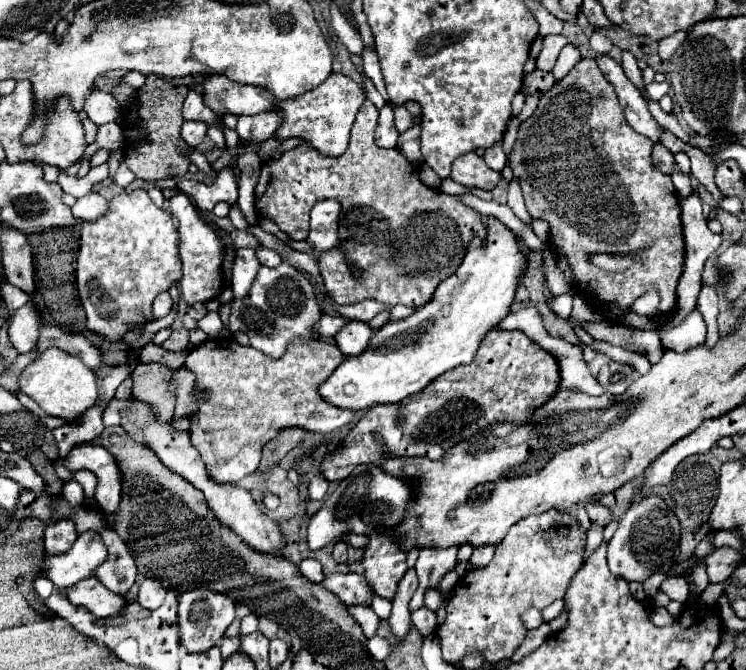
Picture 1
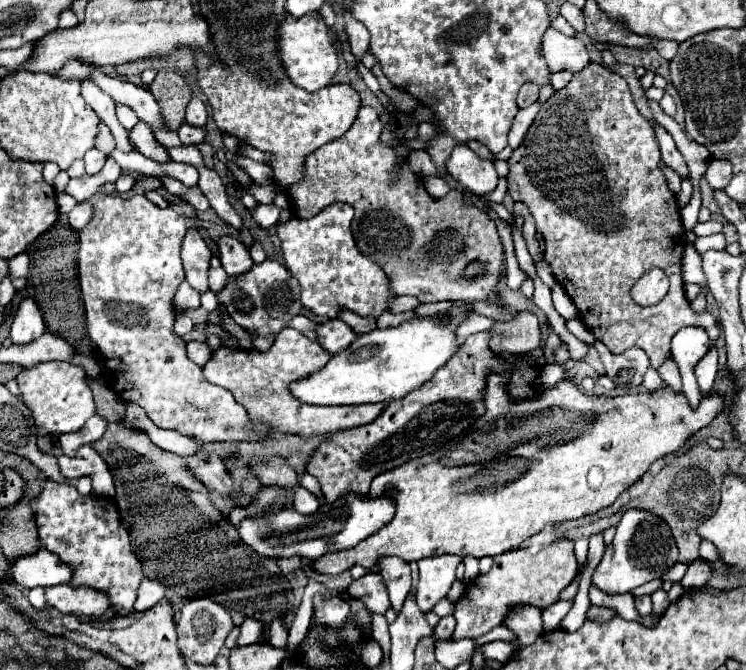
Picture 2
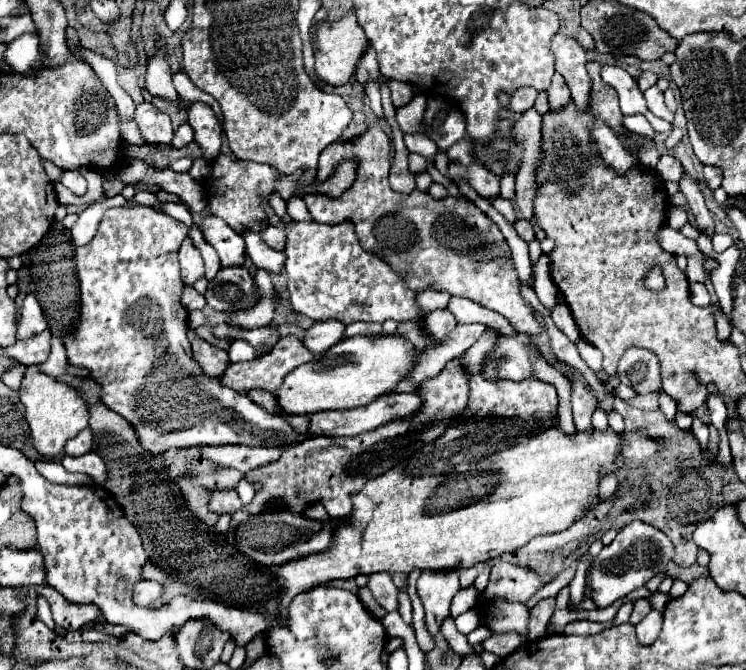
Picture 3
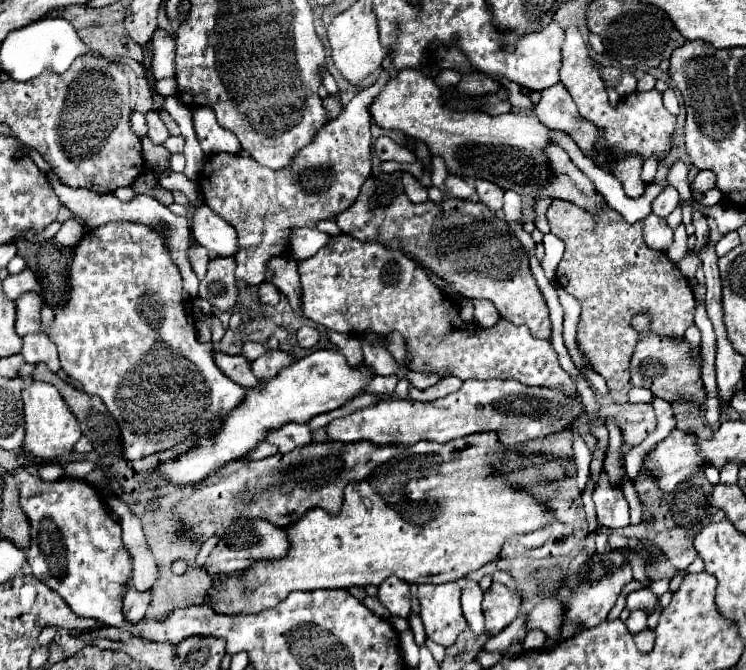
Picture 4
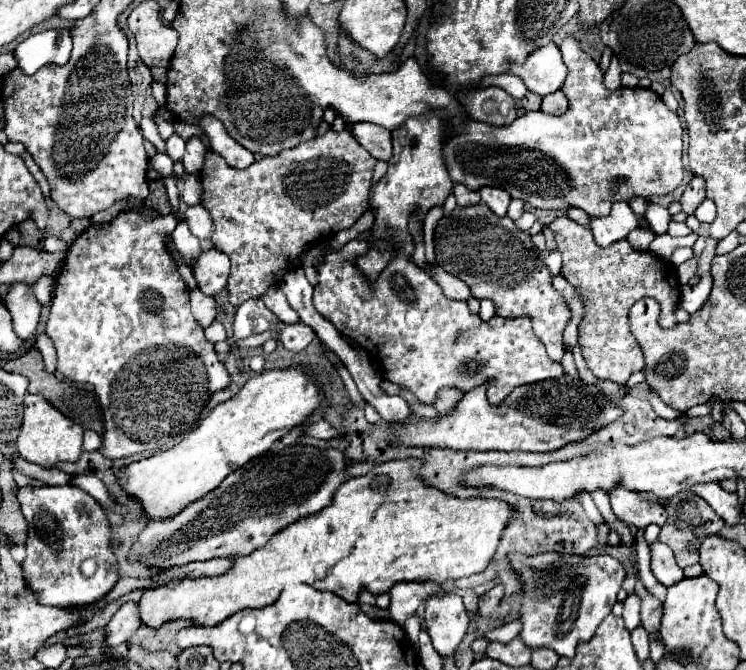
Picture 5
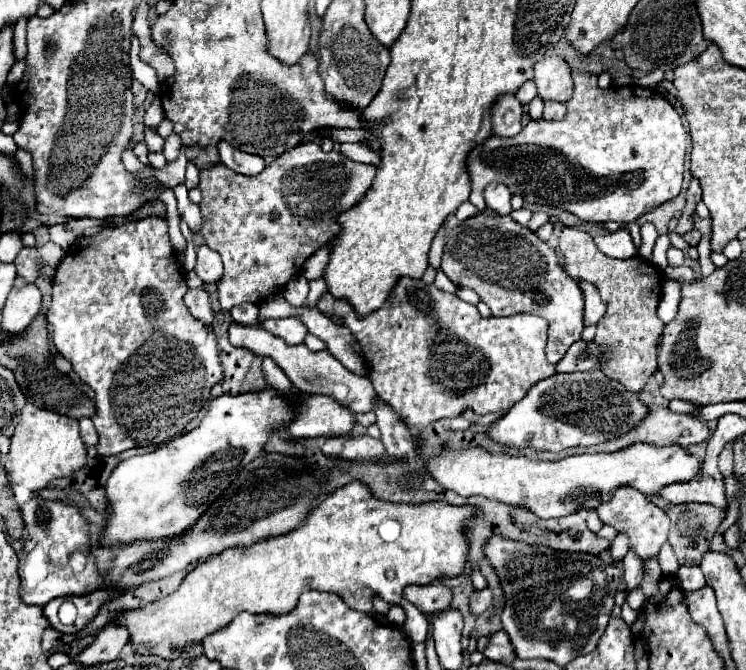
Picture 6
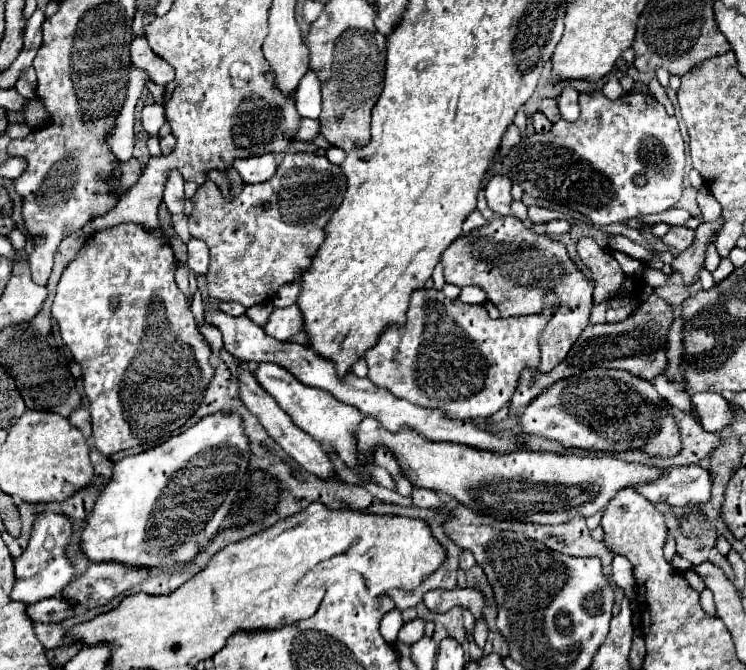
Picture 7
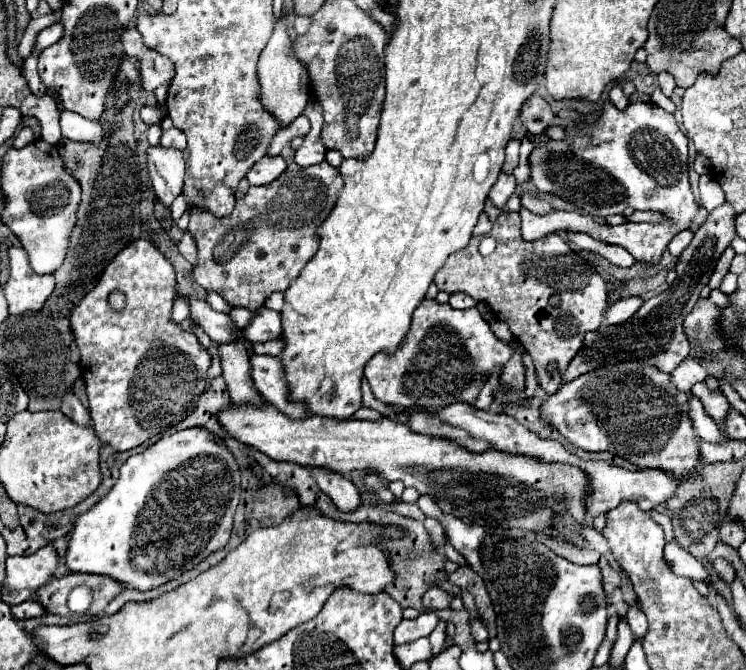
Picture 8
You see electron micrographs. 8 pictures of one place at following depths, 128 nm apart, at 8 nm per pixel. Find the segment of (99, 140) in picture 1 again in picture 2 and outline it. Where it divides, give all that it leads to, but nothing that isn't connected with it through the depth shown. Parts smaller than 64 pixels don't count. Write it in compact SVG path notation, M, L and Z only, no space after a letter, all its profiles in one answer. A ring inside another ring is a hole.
M90 150L84 156L84 162L86 162L86 174L96 174L96 172L102 170L102 166L106 162L106 154L102 154L98 150Z

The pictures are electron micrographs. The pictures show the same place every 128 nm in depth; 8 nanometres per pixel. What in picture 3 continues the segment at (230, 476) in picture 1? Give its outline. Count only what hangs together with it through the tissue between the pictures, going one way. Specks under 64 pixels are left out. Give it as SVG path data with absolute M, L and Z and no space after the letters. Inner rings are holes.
M286 336L286 338L280 338L280 340L276 342L274 350L272 350L268 356L258 358L258 360L252 360L252 362L230 364L220 382L226 384L226 386L230 386L230 388L234 388L234 390L238 390L240 394L246 394L246 392L252 390L252 388L262 388L262 390L268 390L268 392L276 394L276 390L278 390L278 386L282 384L284 376L286 376L290 370L294 370L296 366L300 366L300 364L304 364L304 362L308 362L308 360L312 360L312 358L314 358L314 354L310 354L310 350L308 350L300 340L296 340L294 336ZM390 394L380 396L368 406L352 408L352 410L330 410L330 412L318 412L310 416L310 432L316 436L358 436L362 432L380 428L382 424L388 424L388 420L402 420L406 416L414 416L422 408L422 398L416 394Z

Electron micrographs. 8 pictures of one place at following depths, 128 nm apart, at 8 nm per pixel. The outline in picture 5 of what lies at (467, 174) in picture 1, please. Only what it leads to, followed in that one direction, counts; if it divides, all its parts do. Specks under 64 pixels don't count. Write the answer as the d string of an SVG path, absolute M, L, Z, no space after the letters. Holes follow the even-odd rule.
M486 186L480 190L480 196L482 196L482 202L488 204L496 216L506 216L506 210L510 204L510 194L506 190Z

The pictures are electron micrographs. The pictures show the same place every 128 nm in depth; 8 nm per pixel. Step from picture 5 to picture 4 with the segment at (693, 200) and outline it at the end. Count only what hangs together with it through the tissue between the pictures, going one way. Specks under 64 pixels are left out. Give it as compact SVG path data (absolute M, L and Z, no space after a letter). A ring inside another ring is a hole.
M704 170L704 172L698 172L698 176L696 176L696 178L690 182L690 188L692 188L692 192L704 194L704 192L708 192L710 188L714 188L714 182L716 182L714 172Z

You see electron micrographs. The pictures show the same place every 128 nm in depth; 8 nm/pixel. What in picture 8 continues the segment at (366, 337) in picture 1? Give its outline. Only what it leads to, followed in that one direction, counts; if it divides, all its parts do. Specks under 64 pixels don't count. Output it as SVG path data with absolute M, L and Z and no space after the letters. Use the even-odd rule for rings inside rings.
M260 308L254 314L254 320L250 320L250 324L244 328L244 338L248 342L266 342L278 338L280 332L282 332L280 314L268 308Z

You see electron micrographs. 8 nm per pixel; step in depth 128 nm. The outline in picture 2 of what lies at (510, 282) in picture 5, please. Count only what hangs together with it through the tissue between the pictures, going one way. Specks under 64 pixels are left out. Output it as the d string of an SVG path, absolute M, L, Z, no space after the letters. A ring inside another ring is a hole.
M362 106L360 112L358 112L356 122L352 124L352 128L350 128L342 138L338 138L338 140L334 140L334 142L330 142L330 144L318 148L316 152L312 152L312 154L306 158L306 178L304 178L302 182L294 184L294 186L288 190L292 214L298 216L298 218L302 218L302 220L308 220L310 216L316 216L318 212L322 212L322 208L326 208L326 206L330 206L330 204L334 204L334 202L346 202L346 204L350 204L350 206L356 210L356 216L354 216L354 220L352 220L352 232L354 232L354 240L356 240L360 252L362 252L364 256L372 258L372 260L386 272L386 276L390 278L390 288L392 288L398 296L404 296L404 294L406 294L406 296L416 296L420 302L438 302L438 300L452 300L452 302L458 302L458 300L460 300L460 302L472 302L472 304L474 304L474 302L500 304L500 300L498 300L498 282L500 282L502 272L504 272L504 246L502 246L502 240L500 240L500 236L498 236L498 230L496 230L494 220L492 220L490 216L486 216L486 214L484 214L482 210L478 210L478 208L468 208L468 206L464 206L462 194L460 194L460 192L450 190L448 196L446 196L444 200L432 198L432 196L426 192L426 188L422 186L422 178L420 178L418 174L410 172L408 164L402 164L402 170L400 170L400 174L396 176L396 174L394 174L394 164L396 164L394 148L388 148L388 146L382 146L382 144L380 144L380 132L382 132L382 122L380 122L376 110L370 108L370 106ZM464 268L466 268L466 274L468 274L468 276L474 276L474 274L480 272L480 282L466 282Z

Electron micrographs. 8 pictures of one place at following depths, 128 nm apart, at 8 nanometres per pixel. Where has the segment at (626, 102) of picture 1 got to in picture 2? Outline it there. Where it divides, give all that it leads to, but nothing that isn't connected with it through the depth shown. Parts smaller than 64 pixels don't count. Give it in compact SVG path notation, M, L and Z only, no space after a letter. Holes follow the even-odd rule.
M656 126L656 140L660 144L660 150L662 150L662 162L670 168L674 168L674 172L678 172L680 178L690 178L690 172L688 172L688 166L680 154L680 150L676 148L676 142L672 140L672 136L662 128L662 126Z

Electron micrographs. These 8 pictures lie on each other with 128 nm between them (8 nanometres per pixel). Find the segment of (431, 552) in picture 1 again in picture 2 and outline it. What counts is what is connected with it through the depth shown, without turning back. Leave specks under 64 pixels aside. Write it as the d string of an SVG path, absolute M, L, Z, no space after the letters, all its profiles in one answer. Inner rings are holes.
M438 556L420 560L420 584L416 592L416 604L422 612L432 612L438 600L446 598L456 580L456 566L460 556Z

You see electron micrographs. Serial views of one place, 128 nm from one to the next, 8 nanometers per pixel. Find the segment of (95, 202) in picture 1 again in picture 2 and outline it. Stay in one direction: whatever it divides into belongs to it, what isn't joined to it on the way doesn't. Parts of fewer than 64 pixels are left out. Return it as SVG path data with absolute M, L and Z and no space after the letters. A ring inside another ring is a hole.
M80 202L76 204L70 214L68 214L68 222L74 230L82 230L84 224L92 218L92 204L90 202Z

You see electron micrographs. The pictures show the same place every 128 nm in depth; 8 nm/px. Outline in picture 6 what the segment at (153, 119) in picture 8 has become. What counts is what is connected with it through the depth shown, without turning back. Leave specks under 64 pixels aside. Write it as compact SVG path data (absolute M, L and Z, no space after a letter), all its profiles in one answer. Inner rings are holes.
M146 126L146 146L148 146L148 150L162 152L162 144L164 144L164 138L160 138L160 134L156 132L156 128Z

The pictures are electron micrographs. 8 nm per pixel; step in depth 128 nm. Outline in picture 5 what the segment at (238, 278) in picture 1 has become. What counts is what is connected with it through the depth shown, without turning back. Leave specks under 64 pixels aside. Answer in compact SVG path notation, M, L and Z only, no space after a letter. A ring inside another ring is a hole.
M196 204L196 206L188 206L186 212L186 224L190 228L190 232L194 236L198 236L200 240L204 238L210 238L212 232L214 232L214 222L210 218L210 212L202 206L202 204Z

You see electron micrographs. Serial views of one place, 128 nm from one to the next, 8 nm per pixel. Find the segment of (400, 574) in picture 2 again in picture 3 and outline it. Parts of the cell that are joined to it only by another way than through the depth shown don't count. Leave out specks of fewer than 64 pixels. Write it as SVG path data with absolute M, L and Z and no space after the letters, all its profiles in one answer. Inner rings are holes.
M400 592L400 608L398 608L400 616L404 618L404 622L408 622L412 626L412 604L406 592Z

